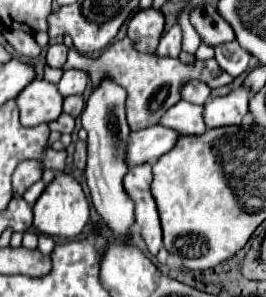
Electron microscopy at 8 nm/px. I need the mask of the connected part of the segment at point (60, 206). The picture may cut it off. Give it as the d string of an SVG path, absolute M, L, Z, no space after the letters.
M56 174L56 178L46 186L42 196L36 200L32 206L32 226L46 236L56 236L56 238L74 238L78 236L84 226L88 224L88 214L90 214L90 204L80 188L80 184L68 176L68 174Z

